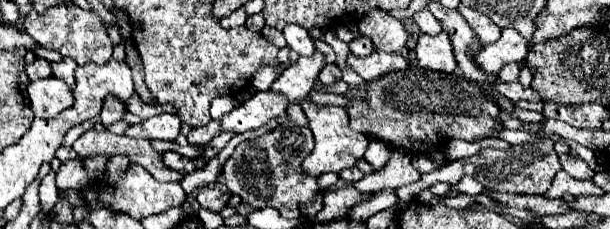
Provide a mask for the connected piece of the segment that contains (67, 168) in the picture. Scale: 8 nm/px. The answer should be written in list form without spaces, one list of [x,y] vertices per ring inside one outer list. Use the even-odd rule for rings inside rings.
[[[76,157],[60,165],[56,173],[56,185],[60,189],[78,189],[78,191],[82,191],[88,185],[84,167],[82,167],[82,157]]]

